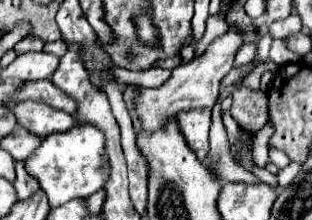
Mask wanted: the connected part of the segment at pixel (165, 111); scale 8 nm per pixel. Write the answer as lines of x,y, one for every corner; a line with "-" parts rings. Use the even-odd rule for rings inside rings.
229,27
227,33
221,35
219,39
215,39
199,59
175,67
171,71
171,77
161,87
147,89
147,91
141,87
137,97
133,99
135,113
141,121
141,127
147,129
147,133
153,133
153,131
161,129
169,119
175,119
177,113
181,113
181,111
189,111
195,107
211,109
219,97
219,81
231,71
235,53
241,45
243,45
243,39
241,39
239,31
235,27

